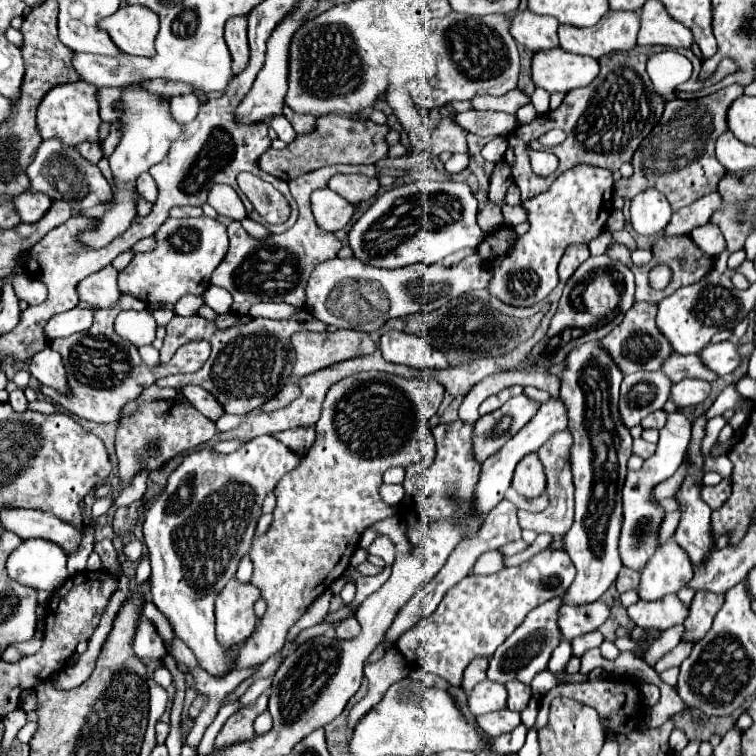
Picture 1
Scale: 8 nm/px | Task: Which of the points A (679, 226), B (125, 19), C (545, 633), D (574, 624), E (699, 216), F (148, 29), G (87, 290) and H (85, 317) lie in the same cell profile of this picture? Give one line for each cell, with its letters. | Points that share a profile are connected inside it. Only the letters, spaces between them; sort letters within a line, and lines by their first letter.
A E
B F
C
D
G
H

